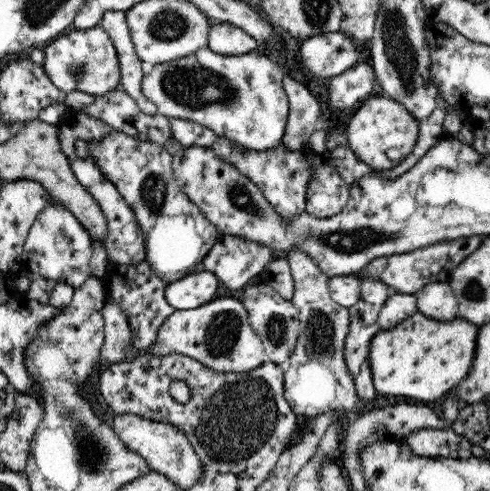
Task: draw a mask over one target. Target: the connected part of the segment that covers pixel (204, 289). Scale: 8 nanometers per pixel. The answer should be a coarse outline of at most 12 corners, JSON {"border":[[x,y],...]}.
{"border":[[199,270],[166,283],[175,310],[215,299],[219,279]]}

